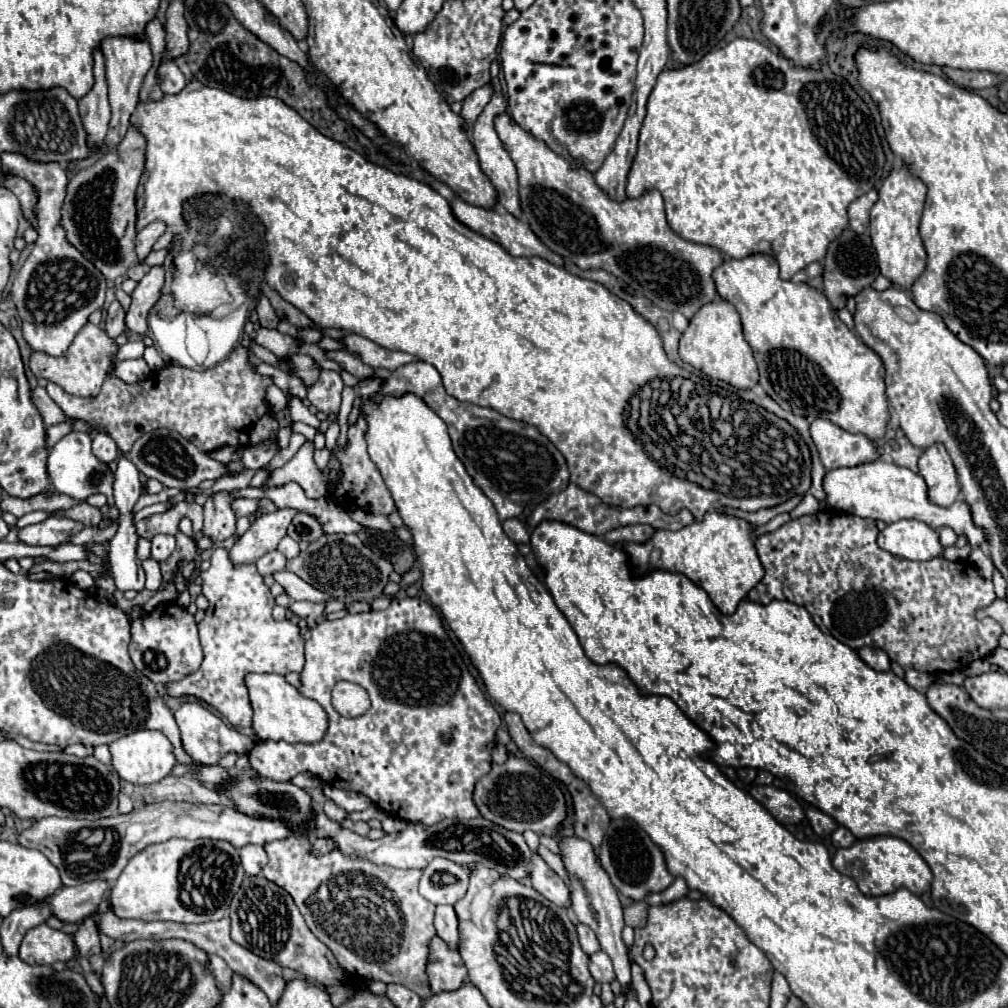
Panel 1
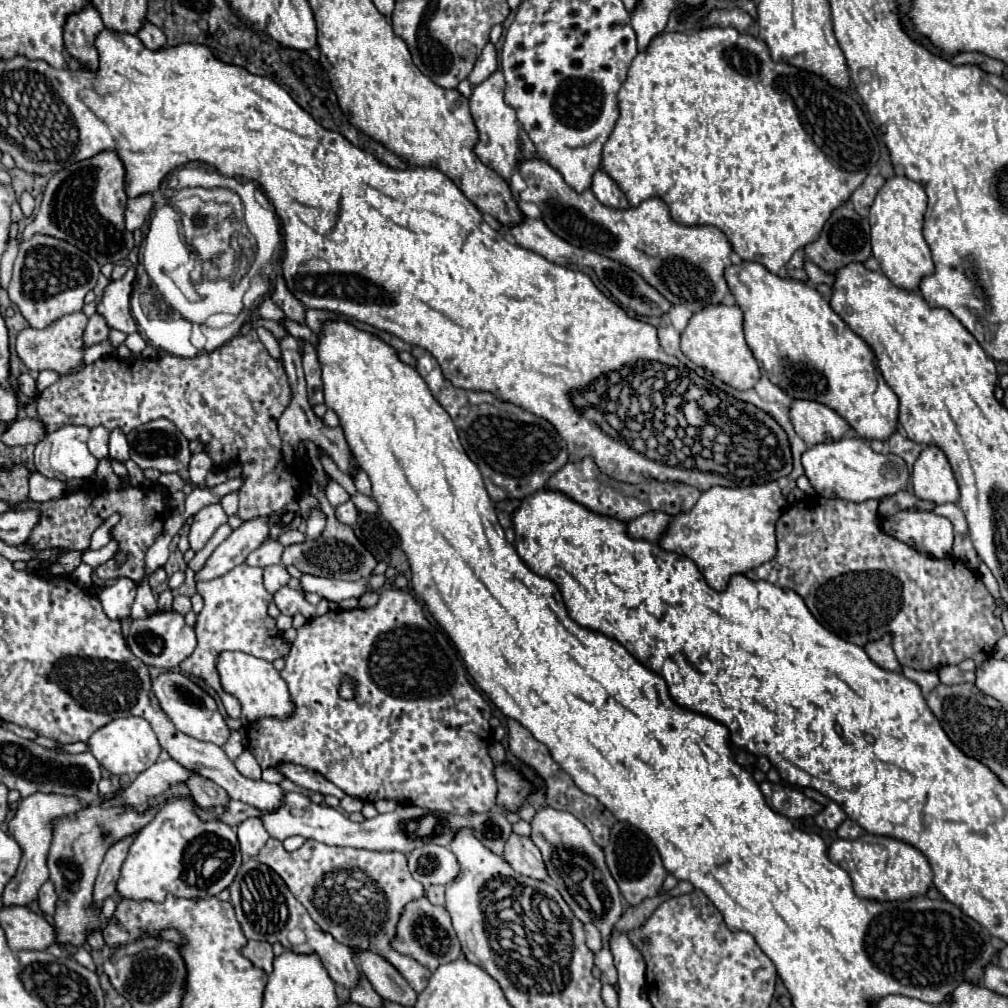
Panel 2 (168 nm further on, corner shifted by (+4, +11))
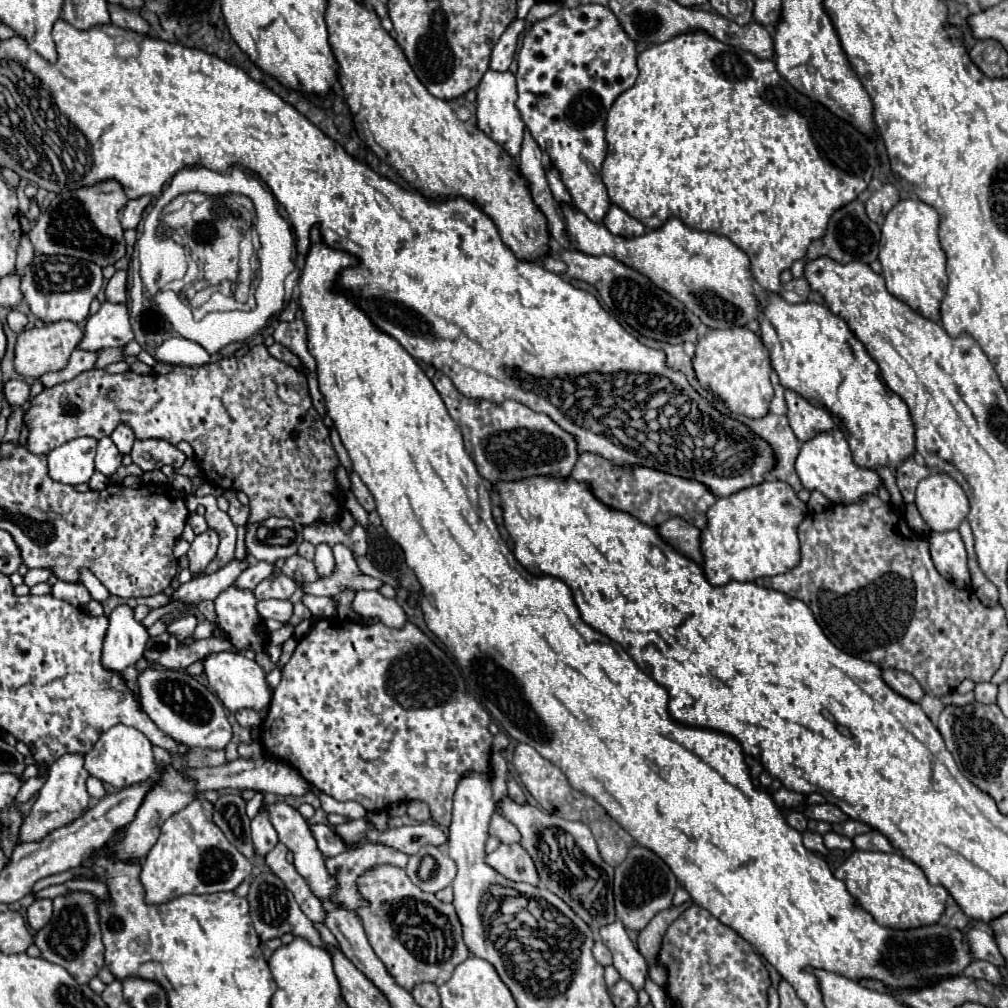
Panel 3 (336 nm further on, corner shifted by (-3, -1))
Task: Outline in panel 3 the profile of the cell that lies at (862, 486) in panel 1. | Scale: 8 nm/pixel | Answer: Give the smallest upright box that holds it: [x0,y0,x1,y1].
[796,433,882,505]

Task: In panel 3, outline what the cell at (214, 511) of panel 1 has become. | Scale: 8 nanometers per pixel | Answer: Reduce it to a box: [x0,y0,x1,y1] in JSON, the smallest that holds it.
[188,529,218,575]

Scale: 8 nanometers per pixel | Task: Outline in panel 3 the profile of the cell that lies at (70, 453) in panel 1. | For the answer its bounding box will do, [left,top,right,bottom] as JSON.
[48,437,94,485]

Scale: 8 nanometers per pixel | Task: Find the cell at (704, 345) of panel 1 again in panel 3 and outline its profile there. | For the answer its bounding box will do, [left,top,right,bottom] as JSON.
[694,327,774,417]

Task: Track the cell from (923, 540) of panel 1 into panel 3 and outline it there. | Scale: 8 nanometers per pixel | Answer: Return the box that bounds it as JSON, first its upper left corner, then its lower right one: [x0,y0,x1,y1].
[928,529,970,587]

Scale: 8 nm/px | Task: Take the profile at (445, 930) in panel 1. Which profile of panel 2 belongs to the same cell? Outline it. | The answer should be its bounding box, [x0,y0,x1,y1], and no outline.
[425,885,445,905]

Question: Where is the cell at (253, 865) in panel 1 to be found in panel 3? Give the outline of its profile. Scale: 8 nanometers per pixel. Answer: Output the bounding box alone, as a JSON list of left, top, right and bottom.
[252,809,278,857]

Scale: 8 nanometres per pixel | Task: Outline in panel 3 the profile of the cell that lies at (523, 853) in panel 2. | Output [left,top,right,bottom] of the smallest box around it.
[488,845,538,885]

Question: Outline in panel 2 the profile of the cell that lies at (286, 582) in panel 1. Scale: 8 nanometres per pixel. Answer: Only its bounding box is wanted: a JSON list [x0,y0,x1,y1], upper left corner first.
[301,575,367,601]

